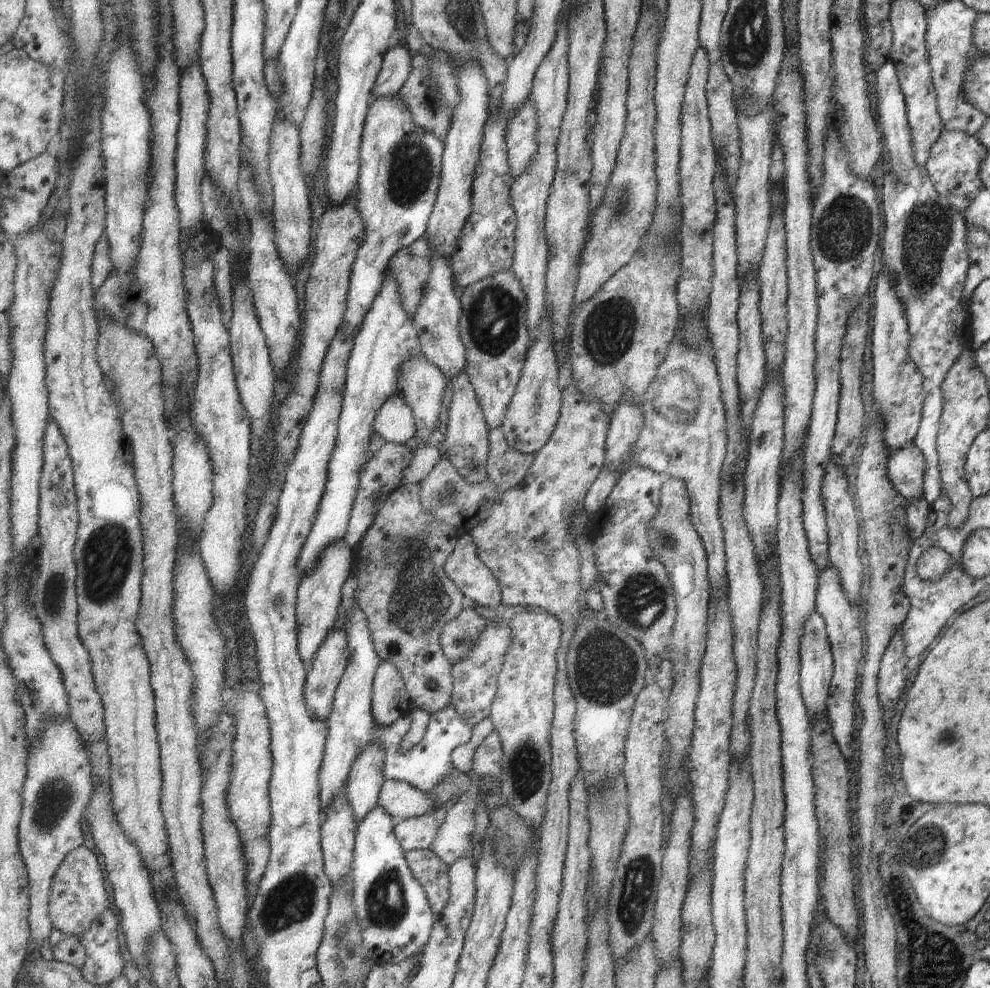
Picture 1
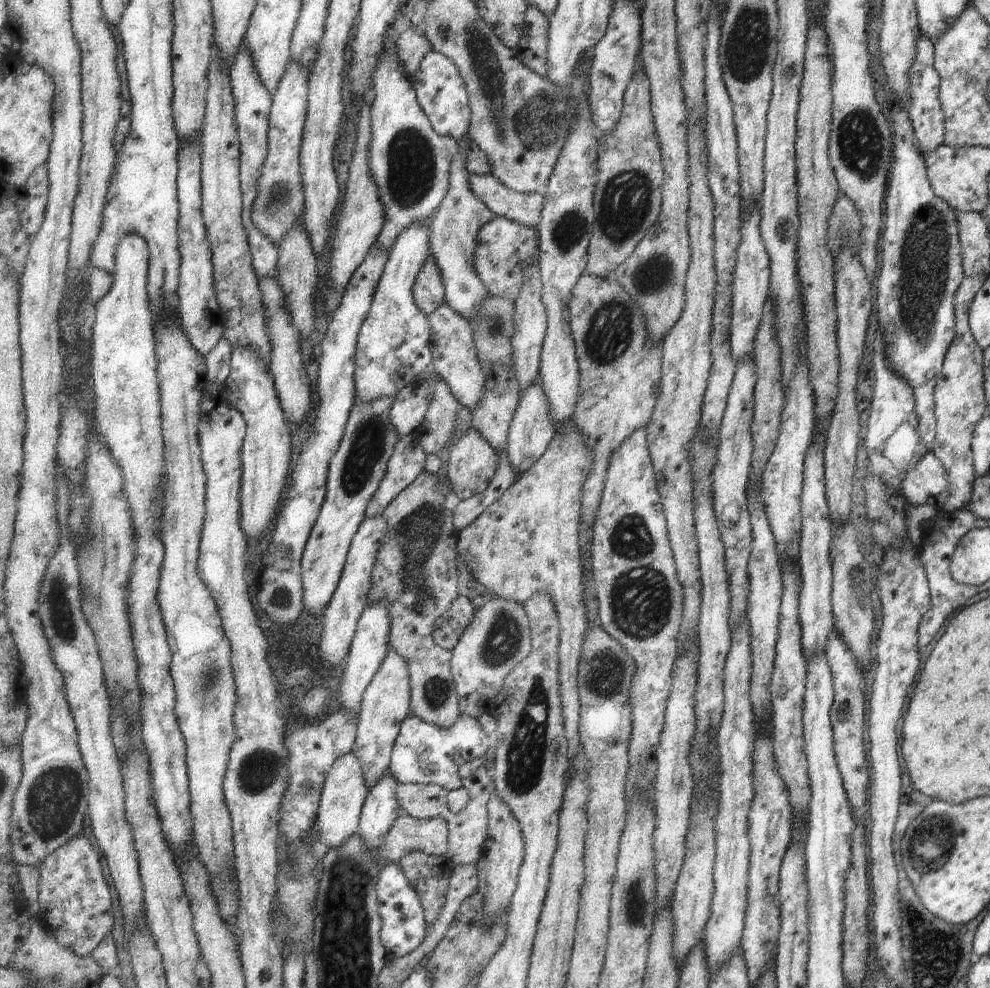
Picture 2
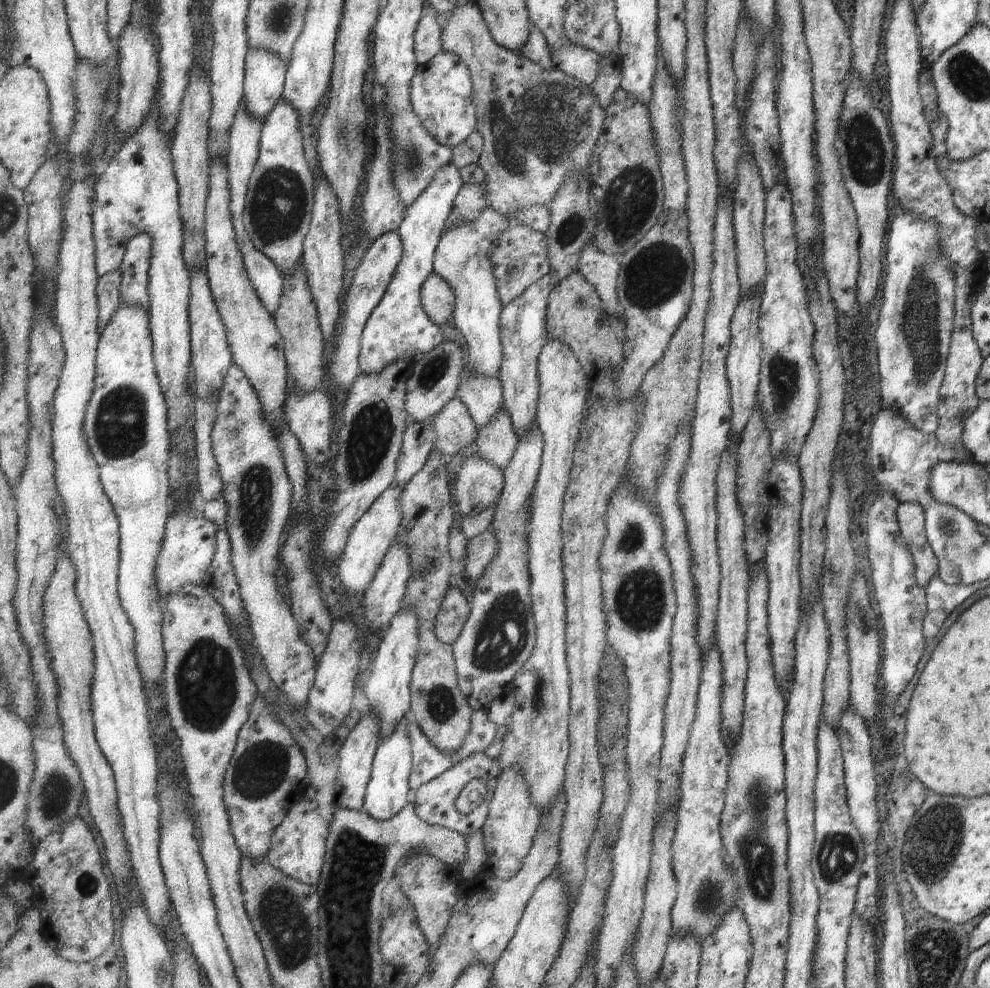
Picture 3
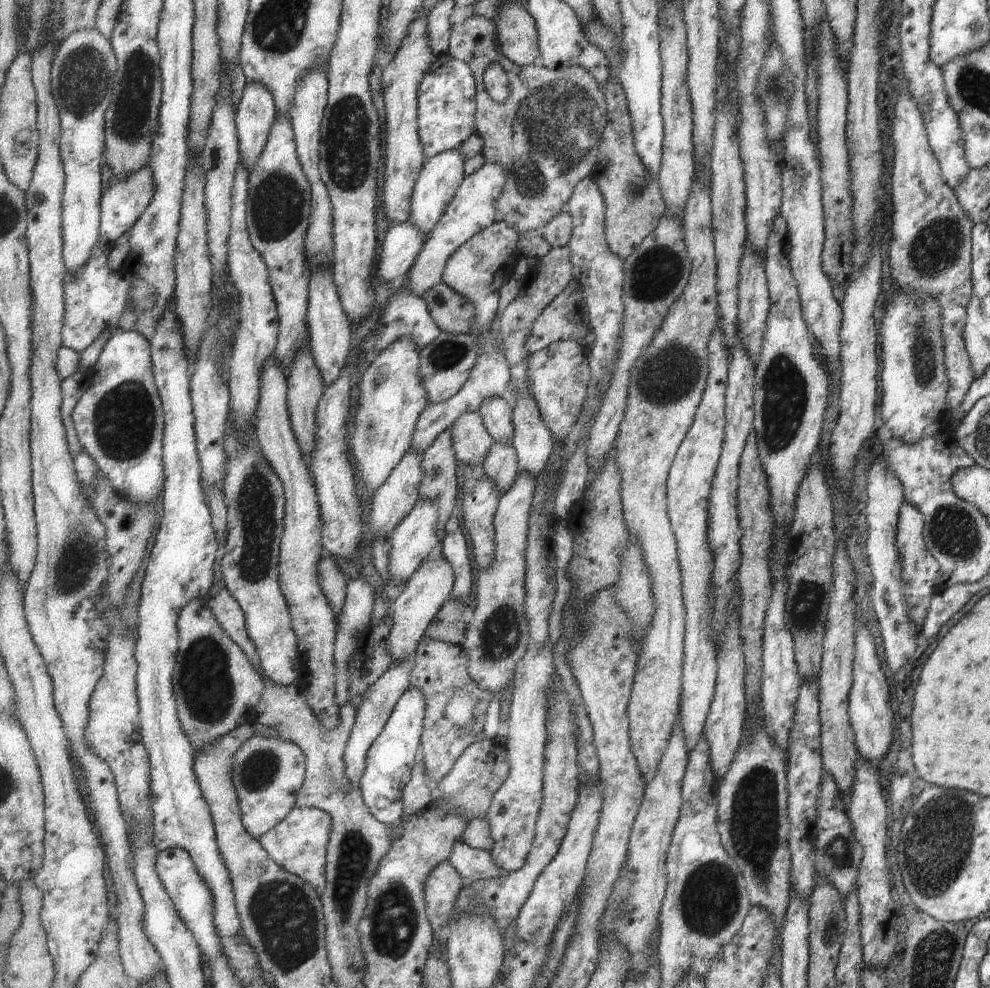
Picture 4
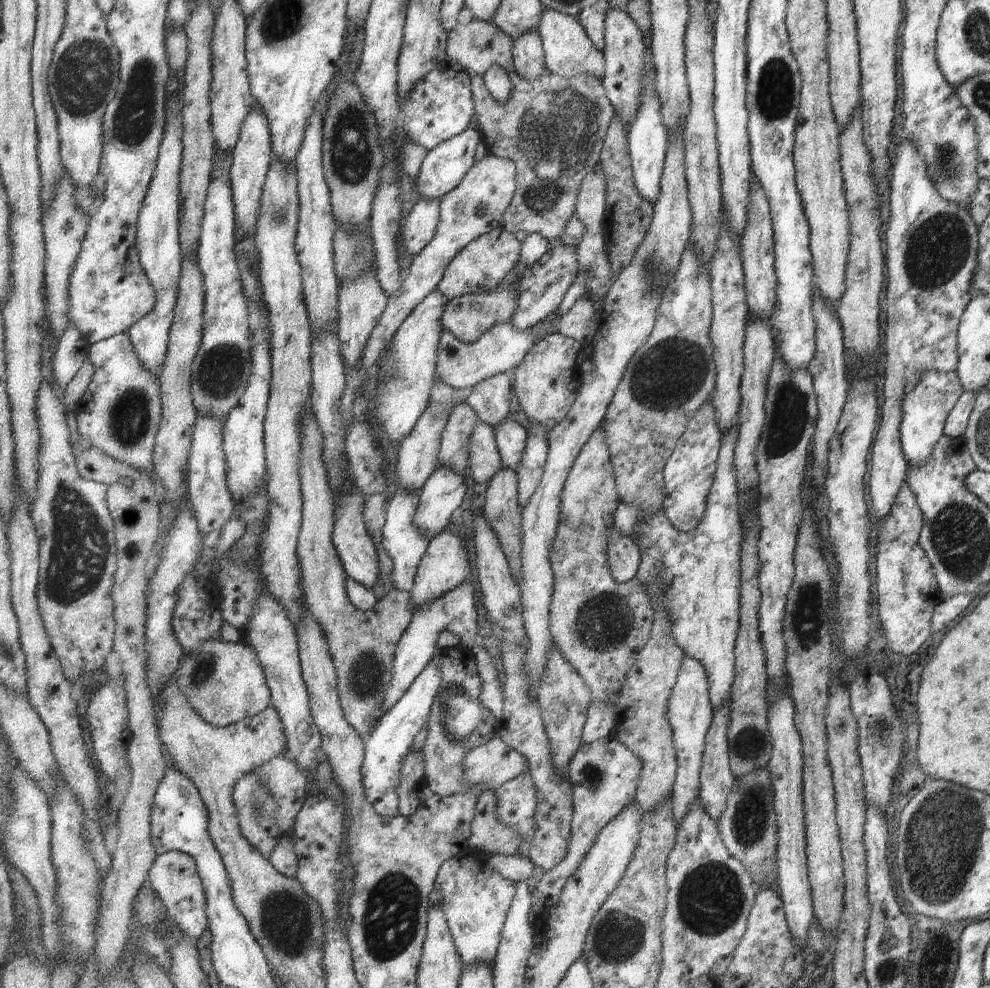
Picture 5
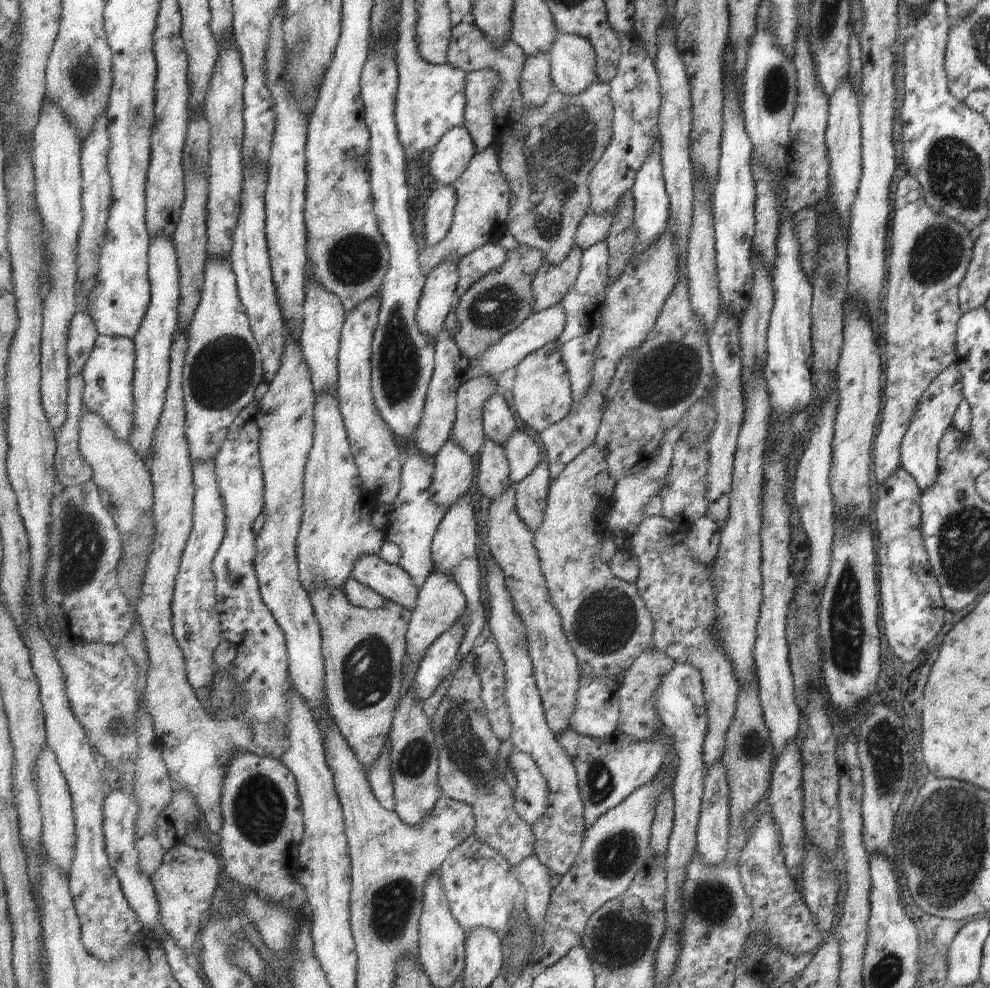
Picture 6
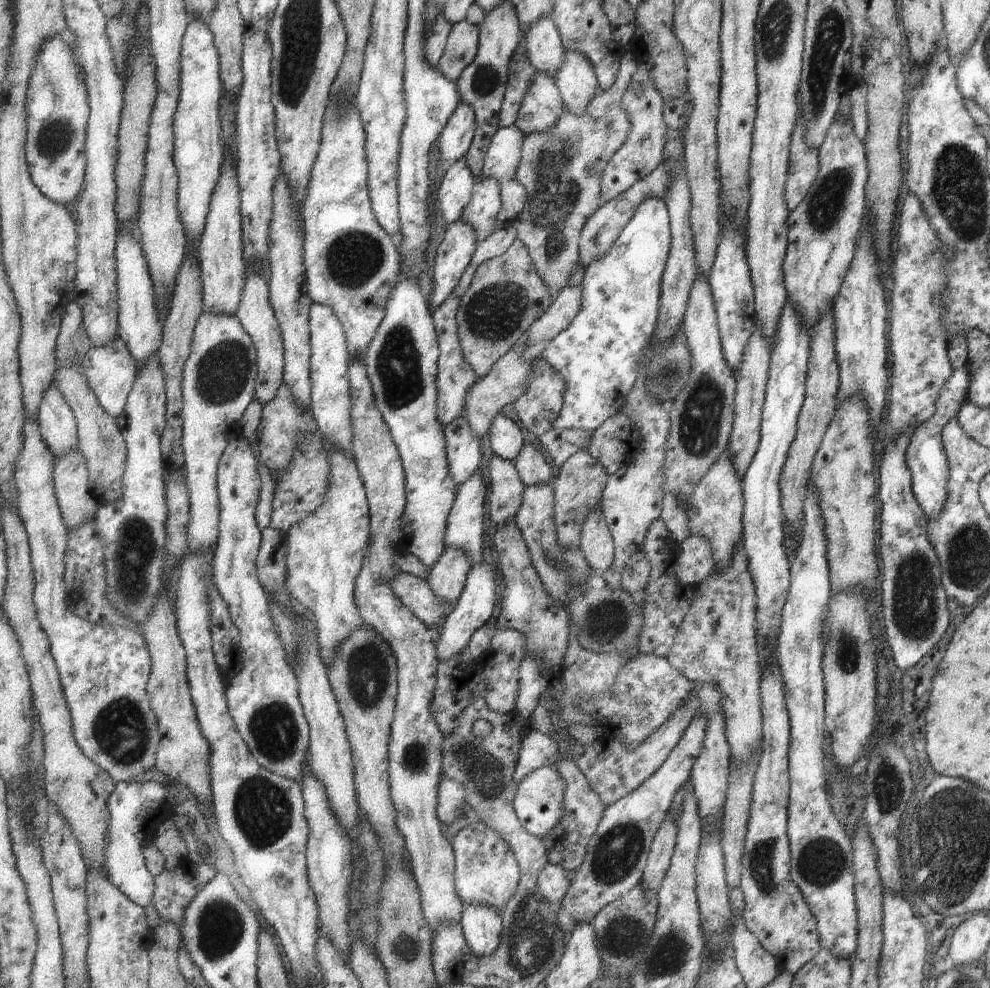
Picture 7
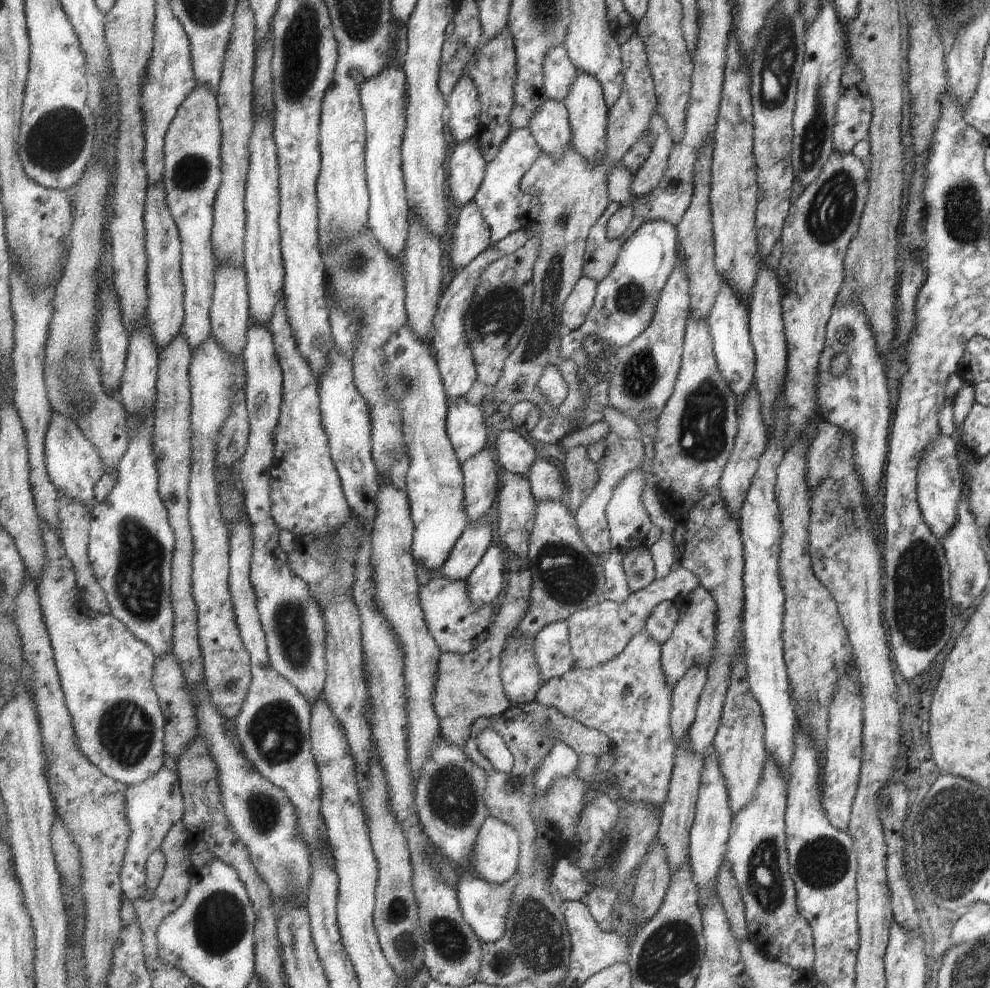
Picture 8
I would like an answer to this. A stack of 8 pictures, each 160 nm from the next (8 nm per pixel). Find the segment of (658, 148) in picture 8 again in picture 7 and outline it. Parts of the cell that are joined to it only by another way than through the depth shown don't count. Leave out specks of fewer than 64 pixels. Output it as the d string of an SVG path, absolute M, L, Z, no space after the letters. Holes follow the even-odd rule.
M640 63L637 74L633 77L622 105L630 114L632 132L620 151L613 156L604 172L602 185L603 198L607 201L627 192L636 182L647 178L664 162L666 147L670 142L670 128L664 119L665 98L655 88L655 83L648 66Z

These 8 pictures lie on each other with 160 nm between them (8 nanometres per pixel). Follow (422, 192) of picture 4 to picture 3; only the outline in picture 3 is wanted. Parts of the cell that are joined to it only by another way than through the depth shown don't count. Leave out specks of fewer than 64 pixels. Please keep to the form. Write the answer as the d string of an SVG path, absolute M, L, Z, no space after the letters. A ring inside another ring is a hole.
M453 163L446 164L433 175L431 184L423 194L406 208L405 220L398 230L404 242L404 258L399 263L385 296L367 321L360 356L363 373L381 372L389 363L401 359L420 361L446 340L441 326L425 312L422 288L434 272L436 250L440 246L445 228L449 226L448 221L455 199L464 183L460 168Z

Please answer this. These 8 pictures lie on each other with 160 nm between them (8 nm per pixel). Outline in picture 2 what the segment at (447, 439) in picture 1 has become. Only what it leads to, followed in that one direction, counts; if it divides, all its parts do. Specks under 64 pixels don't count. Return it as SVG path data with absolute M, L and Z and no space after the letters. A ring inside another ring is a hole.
M471 426L471 428L448 449L449 460L444 472L456 496L461 501L464 501L487 491L500 466L498 452L492 447L492 444L489 444L489 441L477 429Z

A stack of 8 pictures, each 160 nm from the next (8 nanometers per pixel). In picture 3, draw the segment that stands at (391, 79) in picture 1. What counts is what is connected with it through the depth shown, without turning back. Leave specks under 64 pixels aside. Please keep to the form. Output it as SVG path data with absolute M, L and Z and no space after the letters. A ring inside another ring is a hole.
M426 14L420 20L416 30L416 57L419 64L425 64L435 58L438 52L444 50L443 33L437 24L435 14Z

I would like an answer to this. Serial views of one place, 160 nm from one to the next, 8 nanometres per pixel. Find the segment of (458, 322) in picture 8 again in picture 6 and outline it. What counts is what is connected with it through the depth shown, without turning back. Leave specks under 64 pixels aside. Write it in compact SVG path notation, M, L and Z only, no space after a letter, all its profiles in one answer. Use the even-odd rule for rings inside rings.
M445 328L436 336L436 371L432 376L432 382L428 388L428 398L424 408L424 418L413 436L420 448L426 455L435 458L443 445L452 438L452 430L458 413L458 390L459 387L471 379L469 374L471 360L467 358L452 334Z

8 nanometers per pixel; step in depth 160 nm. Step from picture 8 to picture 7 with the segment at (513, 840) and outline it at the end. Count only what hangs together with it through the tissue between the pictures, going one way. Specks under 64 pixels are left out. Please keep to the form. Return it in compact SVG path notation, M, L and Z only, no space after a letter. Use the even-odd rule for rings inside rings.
M473 819L451 840L456 854L456 887L465 903L485 903L500 913L517 892L523 878L519 861L510 844L485 821Z

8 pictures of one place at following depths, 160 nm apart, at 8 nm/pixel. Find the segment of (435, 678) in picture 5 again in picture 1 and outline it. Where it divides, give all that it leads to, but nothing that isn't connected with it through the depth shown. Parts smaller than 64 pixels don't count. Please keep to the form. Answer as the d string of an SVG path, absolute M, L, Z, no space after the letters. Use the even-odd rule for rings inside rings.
M383 806L373 808L365 822L358 826L356 837L355 859L353 864L353 904L357 910L357 920L363 928L363 944L371 950L372 959L376 963L399 964L403 960L409 960L424 952L429 943L437 916L431 909L429 898L421 882L413 875L404 856L404 849L396 838L396 821L391 817Z

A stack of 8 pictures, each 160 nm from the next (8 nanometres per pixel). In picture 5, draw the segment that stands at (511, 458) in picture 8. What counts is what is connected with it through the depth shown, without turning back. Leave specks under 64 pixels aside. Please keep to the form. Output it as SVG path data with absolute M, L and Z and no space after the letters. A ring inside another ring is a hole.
M507 373L489 377L468 391L459 394L458 401L469 403L480 420L493 428L511 418L511 376Z

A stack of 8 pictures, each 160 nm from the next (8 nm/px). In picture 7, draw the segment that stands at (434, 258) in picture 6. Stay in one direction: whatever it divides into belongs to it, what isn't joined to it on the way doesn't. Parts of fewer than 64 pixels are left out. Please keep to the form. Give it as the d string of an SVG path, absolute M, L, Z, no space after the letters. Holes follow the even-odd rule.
M495 179L476 180L472 203L464 210L462 219L469 221L478 232L478 242L497 230L496 222L502 207L501 187Z

